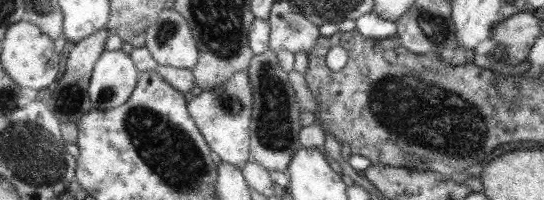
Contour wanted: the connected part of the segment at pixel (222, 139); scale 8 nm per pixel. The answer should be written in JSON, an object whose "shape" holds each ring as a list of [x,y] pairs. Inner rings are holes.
{"shape":[[[239,70],[215,88],[203,90],[189,101],[189,111],[196,120],[197,127],[208,139],[209,147],[220,161],[243,167],[251,159],[251,123],[255,89],[249,79],[248,70]]]}

